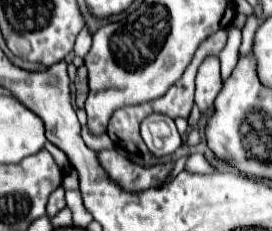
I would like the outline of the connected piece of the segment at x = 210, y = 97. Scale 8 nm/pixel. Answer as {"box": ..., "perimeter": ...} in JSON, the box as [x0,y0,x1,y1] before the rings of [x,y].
{"box":[195,56,223,114],"perimeter":[[[215,56],[205,58],[205,62],[199,66],[195,82],[197,82],[195,104],[205,114],[213,106],[215,98],[219,96],[219,92],[223,88],[223,80],[221,80],[221,72],[219,72],[219,58],[215,58]]]}

